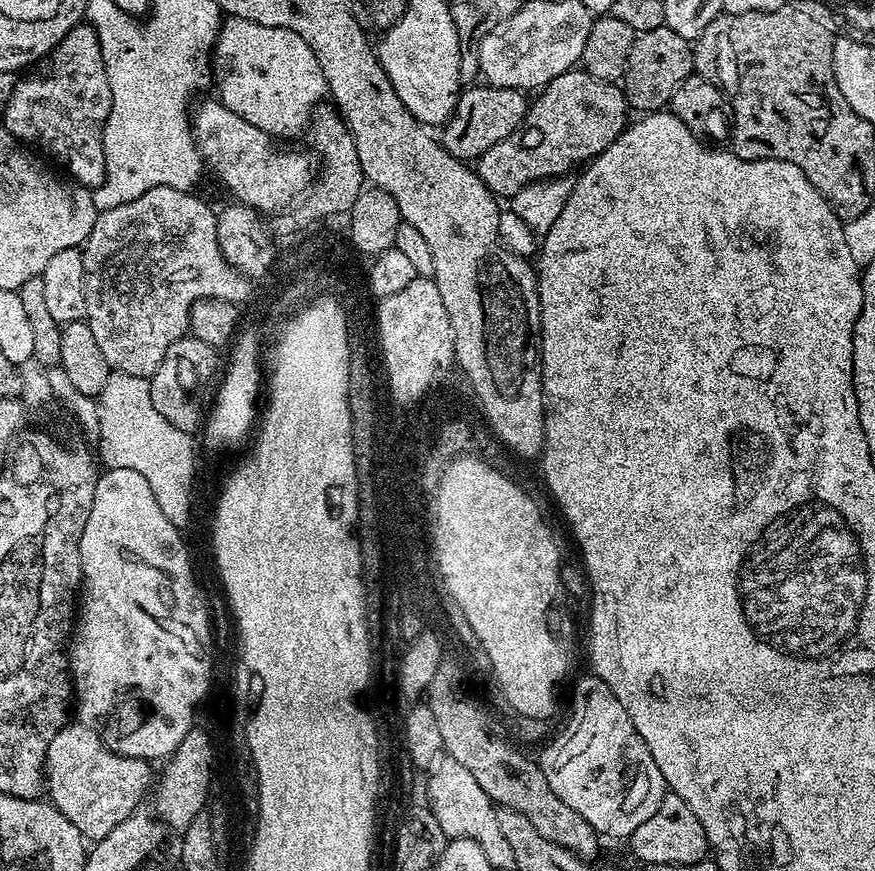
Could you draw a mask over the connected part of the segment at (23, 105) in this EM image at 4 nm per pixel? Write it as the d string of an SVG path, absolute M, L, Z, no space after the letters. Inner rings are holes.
M81 22L66 33L62 38L62 42L58 42L58 46L52 49L47 64L48 73L46 73L45 76L28 76L25 80L23 80L23 78L17 79L14 90L10 94L6 106L2 109L2 116L4 116L2 126L12 137L20 141L21 144L27 146L29 149L35 150L37 153L45 152L45 154L49 156L47 159L51 161L53 165L61 164L61 166L72 175L71 179L75 181L75 183L81 184L84 188L91 190L98 187L104 180L104 171L106 170L106 162L104 161L104 123L112 109L110 82L106 78L106 70L102 66L102 54L100 53L100 47L98 46L98 34L92 29L92 25L87 22Z

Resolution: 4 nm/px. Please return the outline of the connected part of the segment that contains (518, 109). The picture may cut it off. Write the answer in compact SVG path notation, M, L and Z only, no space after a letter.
M468 86L456 97L456 108L447 124L443 125L442 143L450 155L465 162L475 161L490 146L502 142L511 132L525 123L528 115L529 97L519 88L494 88Z

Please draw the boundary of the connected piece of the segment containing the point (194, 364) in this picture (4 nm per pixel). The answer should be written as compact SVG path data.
M185 334L181 340L174 342L174 346L170 346L170 350L166 350L162 362L158 362L158 370L154 370L148 382L150 402L154 402L154 410L158 410L158 414L170 422L170 426L178 426L178 430L189 434L201 427L210 393L218 380L216 356L217 349L206 346L206 342L197 336Z

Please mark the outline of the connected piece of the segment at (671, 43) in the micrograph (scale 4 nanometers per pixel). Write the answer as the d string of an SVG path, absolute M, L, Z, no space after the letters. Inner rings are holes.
M660 27L639 33L634 46L630 46L630 58L626 62L622 81L624 96L628 100L629 109L636 111L637 108L637 113L640 114L651 114L667 109L672 103L674 90L678 90L678 86L682 86L682 82L686 82L686 78L693 75L692 48L693 45L689 40L682 38L682 34L674 34L674 30L669 28Z

